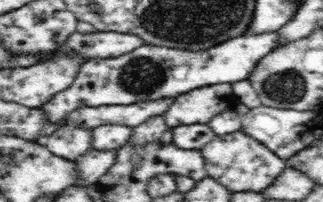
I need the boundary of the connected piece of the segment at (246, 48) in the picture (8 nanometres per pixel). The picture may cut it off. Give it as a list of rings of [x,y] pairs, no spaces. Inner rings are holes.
[[[279,32],[246,34],[217,44],[206,51],[143,45],[117,58],[89,59],[81,65],[81,71],[73,84],[53,95],[41,109],[49,122],[56,122],[83,107],[129,106],[145,101],[175,98],[176,95],[191,91],[195,87],[219,83],[232,85],[248,80],[260,59],[276,49],[279,39]]]

